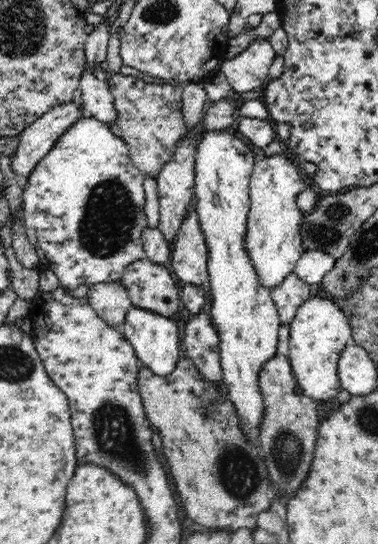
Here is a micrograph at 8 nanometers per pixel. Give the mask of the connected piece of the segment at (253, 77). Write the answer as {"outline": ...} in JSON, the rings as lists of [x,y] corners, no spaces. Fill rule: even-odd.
{"outline":[[[267,39],[255,41],[239,55],[223,57],[219,71],[225,75],[236,97],[263,88],[270,80],[269,67],[277,56]]]}

